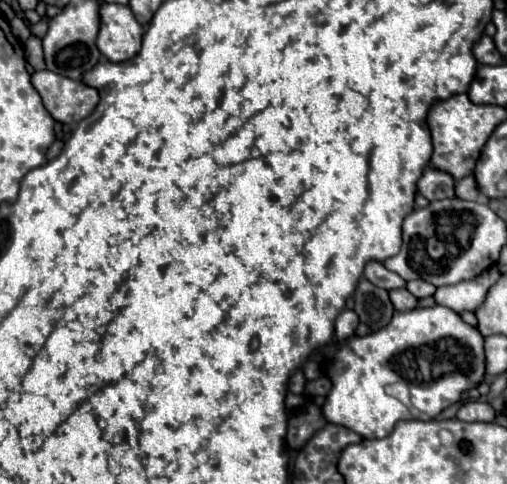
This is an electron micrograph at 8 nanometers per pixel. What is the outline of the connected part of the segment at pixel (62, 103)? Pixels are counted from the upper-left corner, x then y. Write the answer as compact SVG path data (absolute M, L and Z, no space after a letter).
M48 69L32 75L32 85L40 93L48 113L60 123L78 123L98 105L98 91L82 81L68 79Z

